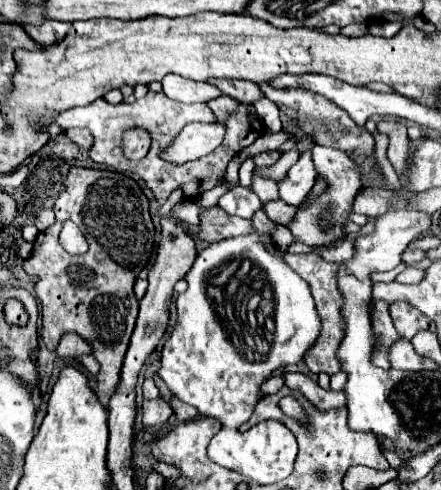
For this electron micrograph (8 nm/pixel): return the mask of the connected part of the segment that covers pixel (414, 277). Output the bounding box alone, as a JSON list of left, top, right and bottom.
[396,268,424,284]

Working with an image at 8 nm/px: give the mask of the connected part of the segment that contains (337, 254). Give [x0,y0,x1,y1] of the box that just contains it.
[320,244,354,262]

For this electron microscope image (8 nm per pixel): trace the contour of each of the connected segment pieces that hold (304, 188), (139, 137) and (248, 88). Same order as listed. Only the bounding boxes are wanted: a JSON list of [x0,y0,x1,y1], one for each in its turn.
[[278,152,316,206],[122,128,150,160],[210,78,260,104]]

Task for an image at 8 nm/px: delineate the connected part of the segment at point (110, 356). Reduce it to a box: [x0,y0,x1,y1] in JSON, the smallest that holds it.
[24,166,154,408]

